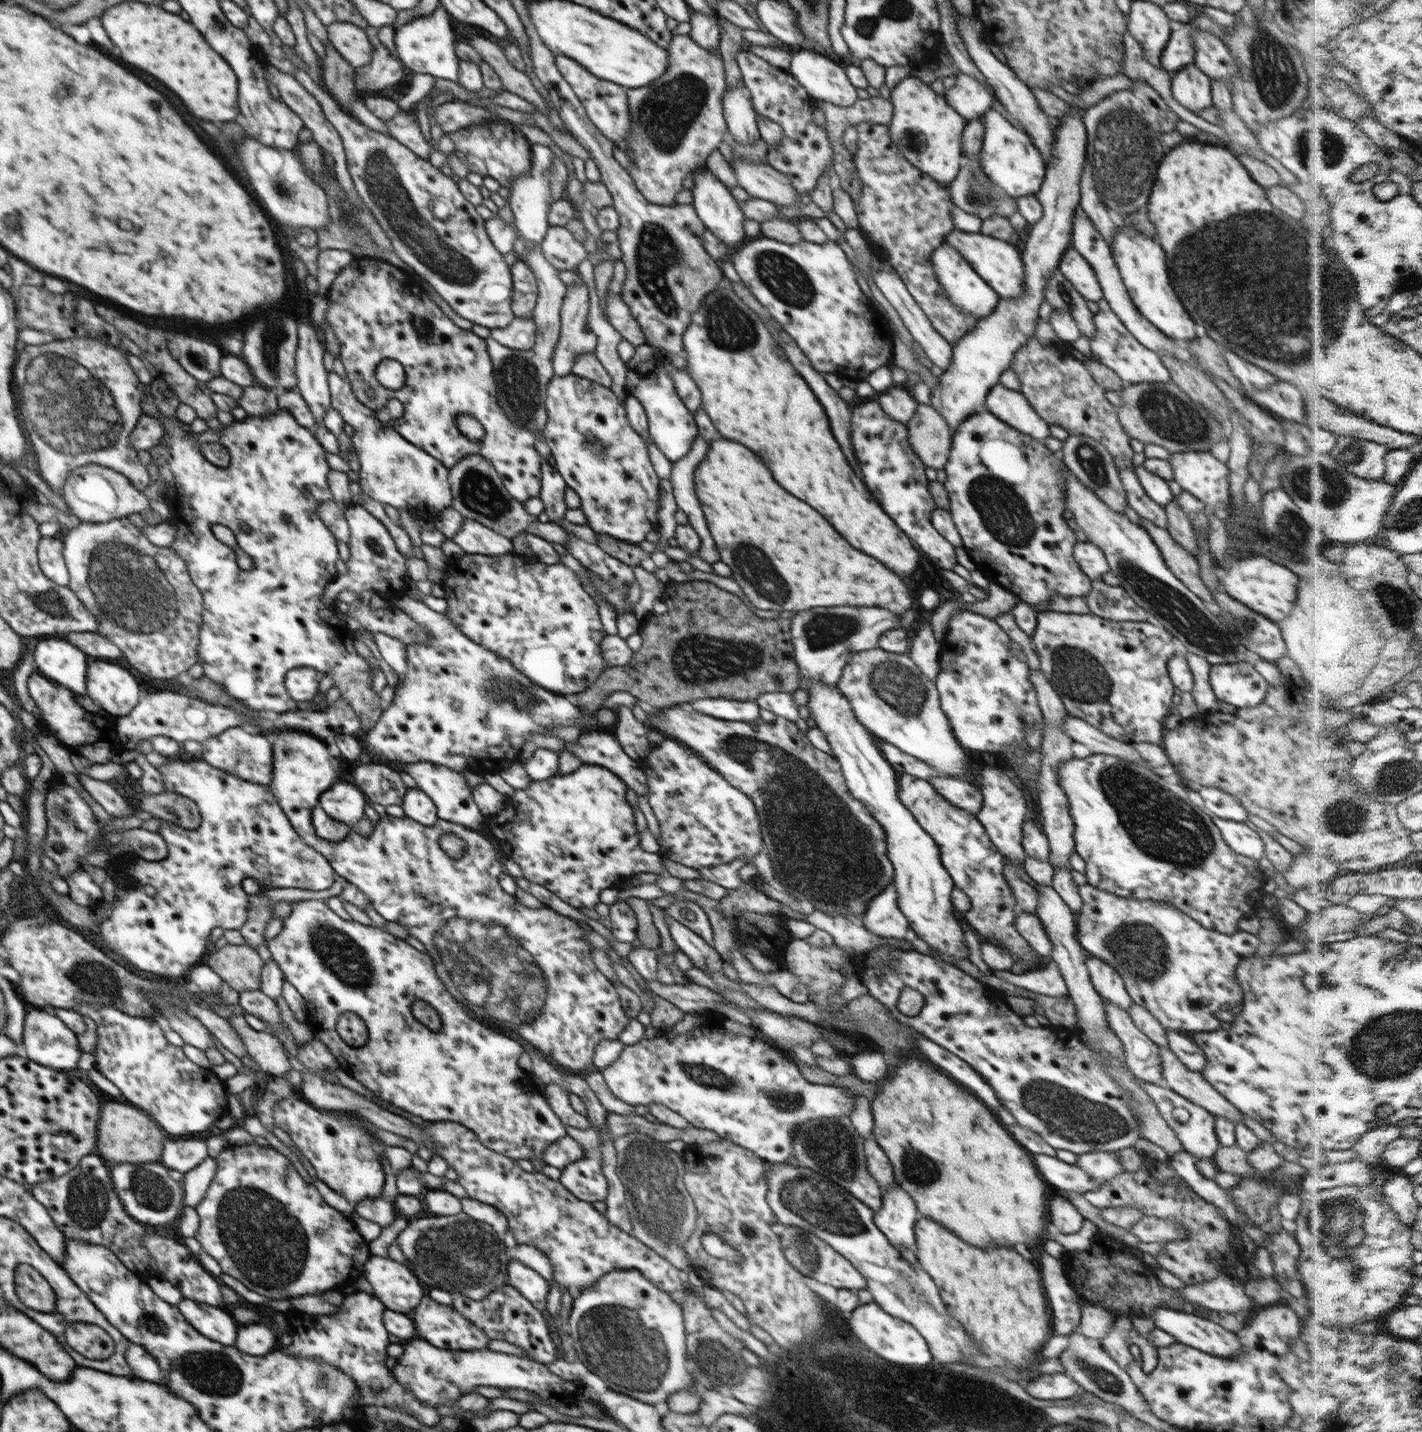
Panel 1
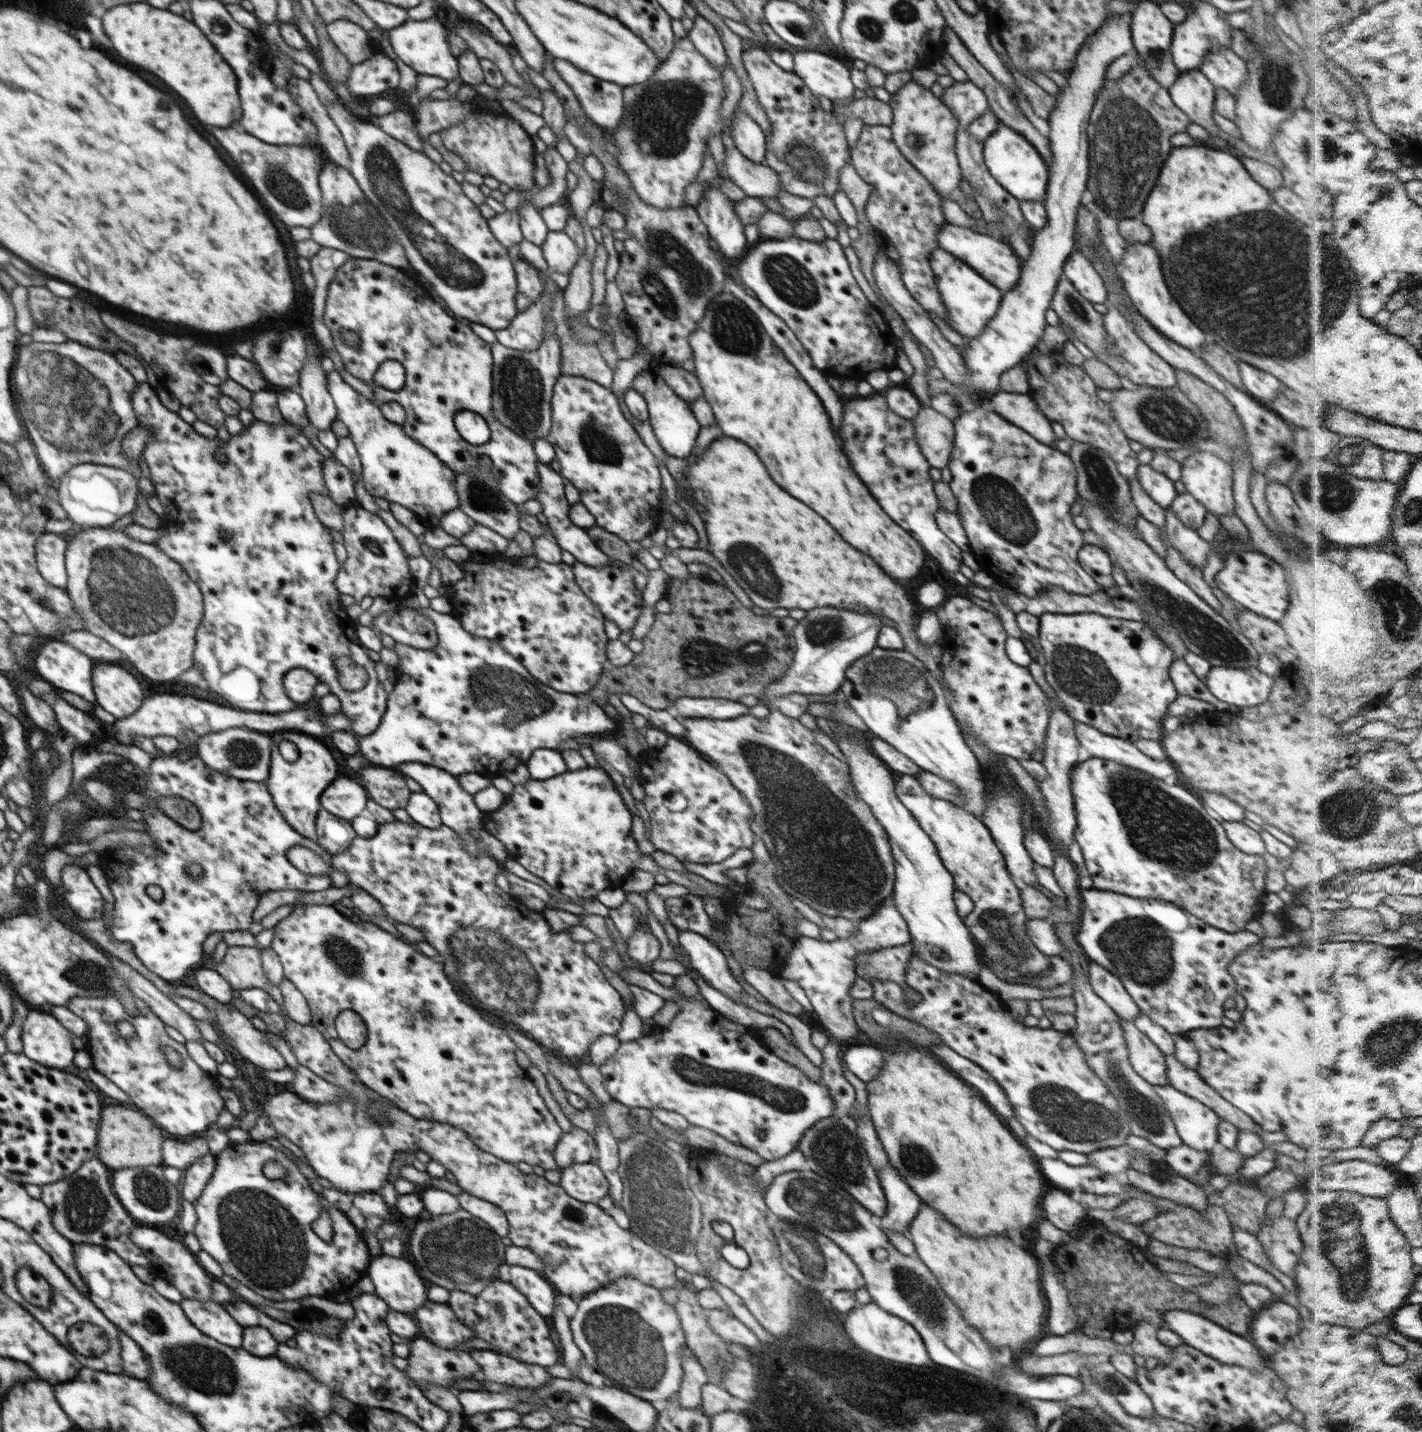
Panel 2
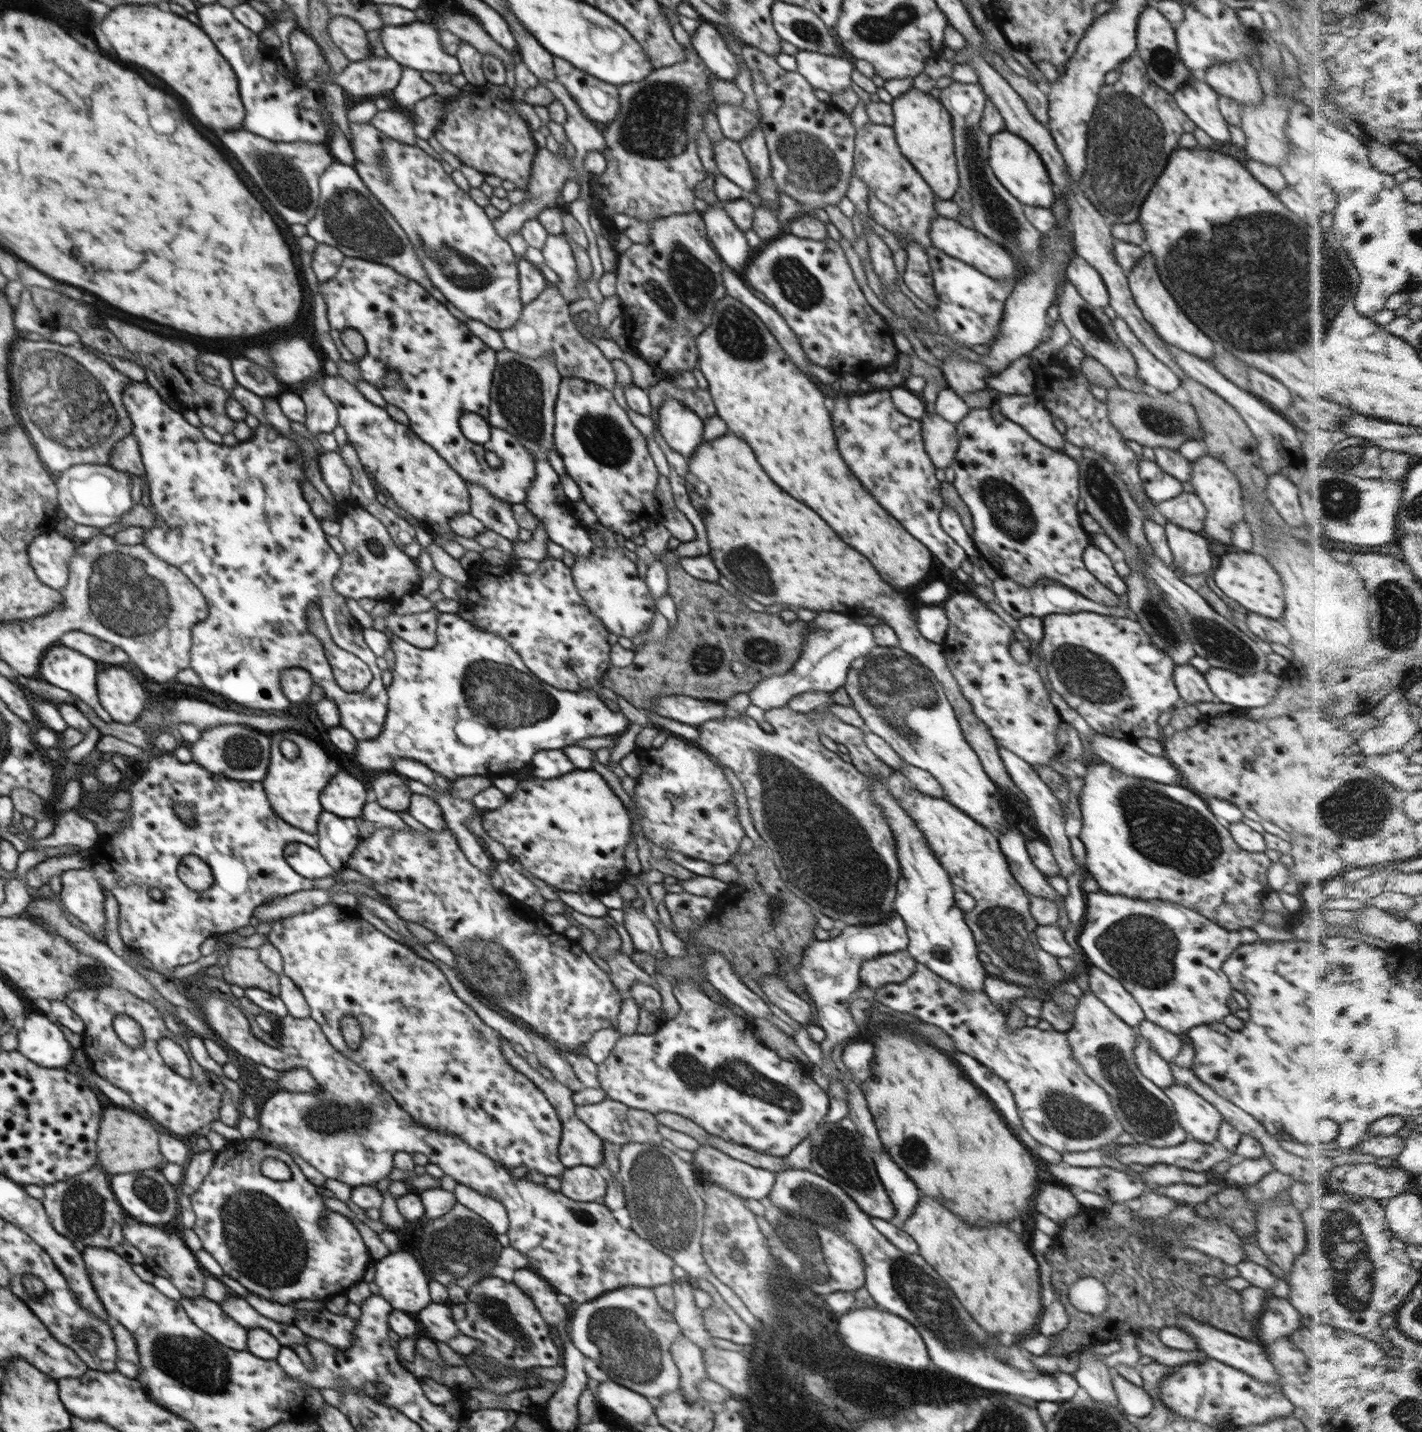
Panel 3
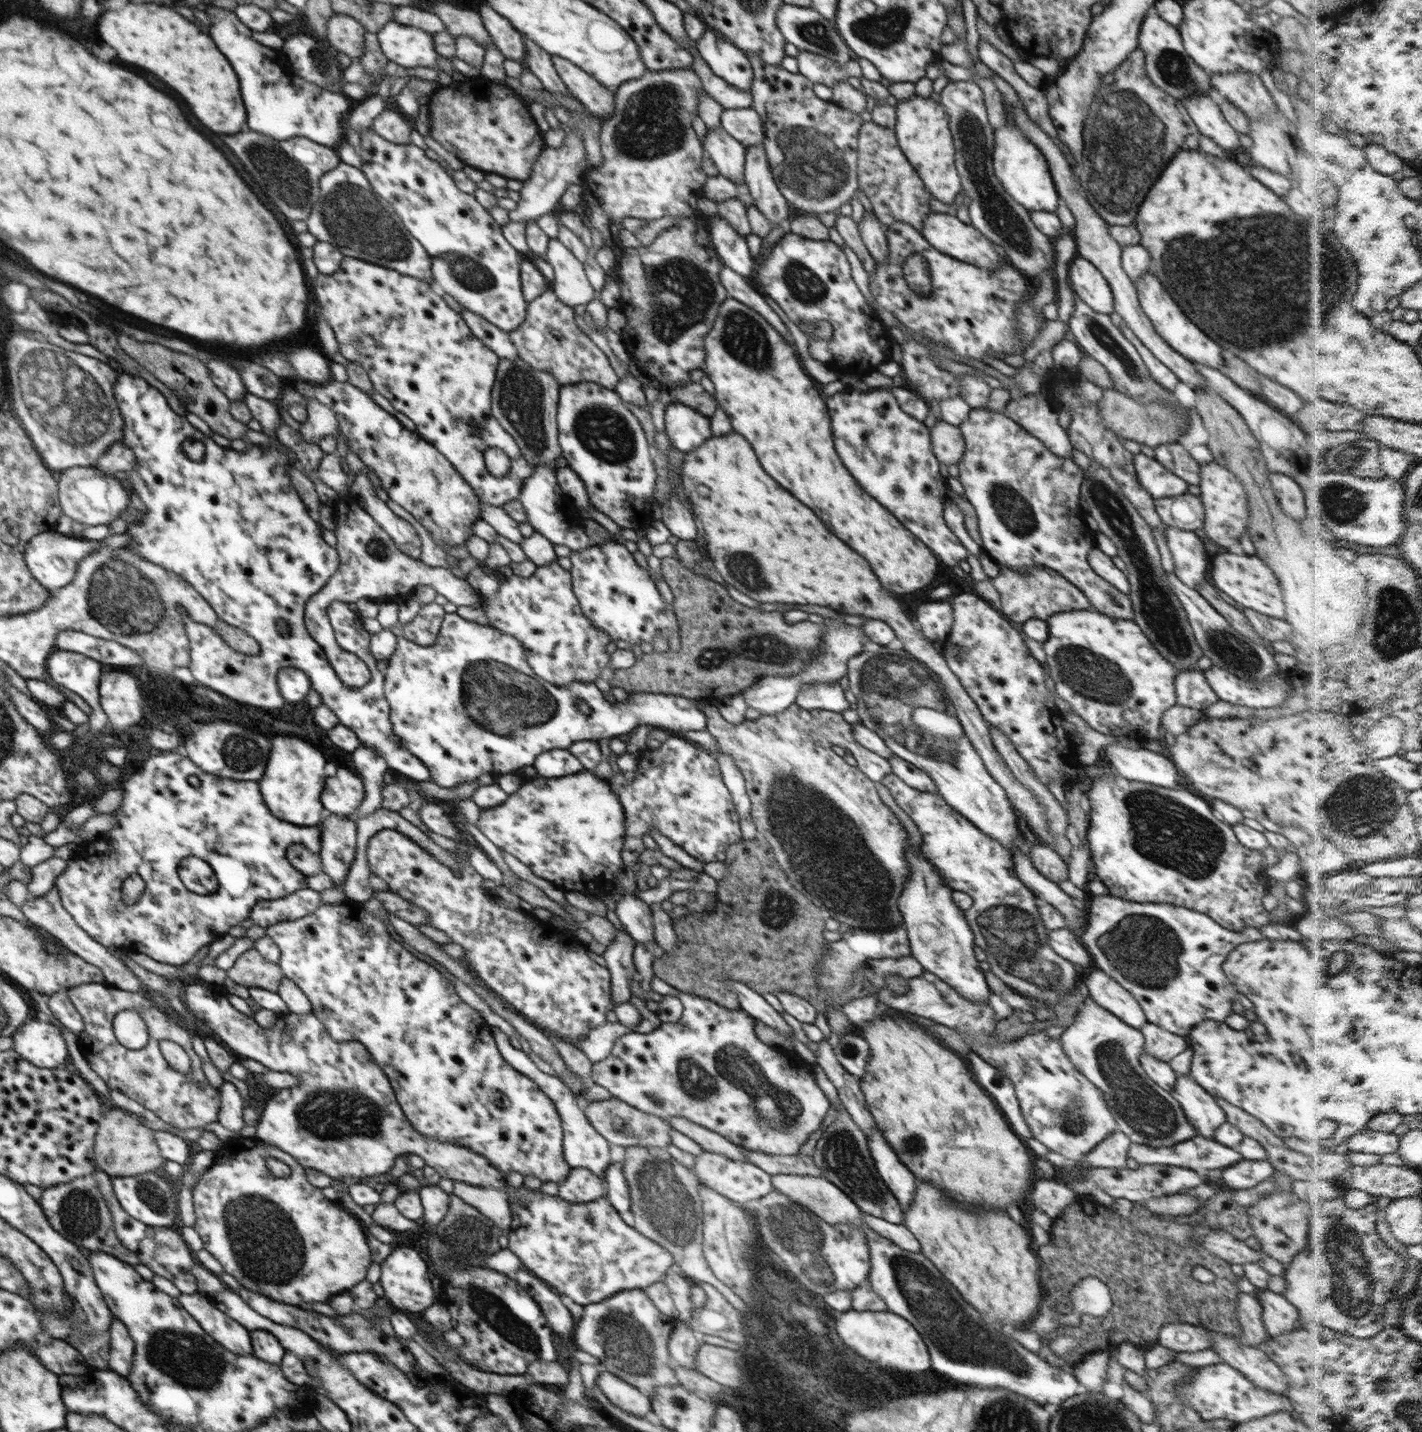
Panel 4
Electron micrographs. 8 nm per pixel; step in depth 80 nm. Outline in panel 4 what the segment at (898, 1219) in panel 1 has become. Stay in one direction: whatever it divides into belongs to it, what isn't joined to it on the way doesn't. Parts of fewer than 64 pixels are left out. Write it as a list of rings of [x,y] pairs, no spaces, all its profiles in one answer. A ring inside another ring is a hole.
[[[877,1127],[872,1136],[868,1136],[867,1147],[886,1186],[906,1212],[906,1208],[912,1202],[918,1178],[899,1161],[898,1155],[890,1144],[886,1144],[882,1132]]]

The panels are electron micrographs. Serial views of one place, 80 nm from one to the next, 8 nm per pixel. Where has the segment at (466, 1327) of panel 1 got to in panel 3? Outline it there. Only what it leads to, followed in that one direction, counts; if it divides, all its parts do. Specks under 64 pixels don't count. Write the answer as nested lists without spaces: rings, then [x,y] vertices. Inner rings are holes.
[[[430,1304],[418,1312],[420,1322],[426,1326],[430,1339],[447,1342],[450,1338],[460,1334],[453,1319],[450,1308],[444,1304]]]

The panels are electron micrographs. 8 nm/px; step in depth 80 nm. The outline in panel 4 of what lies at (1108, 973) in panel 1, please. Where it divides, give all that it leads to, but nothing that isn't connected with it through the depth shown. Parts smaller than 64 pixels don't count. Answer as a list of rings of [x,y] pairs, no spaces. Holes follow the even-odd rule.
[[[1097,968],[1090,972],[1085,983],[1094,1003],[1120,1018],[1125,1024],[1138,1030],[1147,1024],[1146,1016],[1135,998],[1104,971]]]

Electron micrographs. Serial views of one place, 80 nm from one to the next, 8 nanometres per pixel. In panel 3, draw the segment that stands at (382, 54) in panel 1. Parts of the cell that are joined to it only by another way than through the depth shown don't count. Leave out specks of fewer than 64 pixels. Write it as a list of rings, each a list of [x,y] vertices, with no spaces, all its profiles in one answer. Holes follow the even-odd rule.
[[[386,56],[351,62],[342,74],[332,75],[330,82],[341,86],[351,96],[361,97],[394,89],[401,76],[402,66]]]

